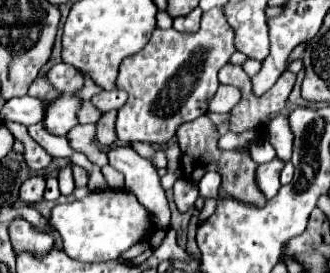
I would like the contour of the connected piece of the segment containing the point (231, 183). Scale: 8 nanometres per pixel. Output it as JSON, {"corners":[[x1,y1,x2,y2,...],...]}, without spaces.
{"corners":[[207,114,199,116,195,122,187,122,187,124,179,126,179,130,177,130,177,142,181,146,181,170,183,170,183,176,187,180,199,182,199,178,207,170,217,170,223,176,223,194,229,194,233,198,239,198,243,202,257,204,257,206,265,204,267,198,263,198,263,194,261,194,261,190,259,190,259,186,255,182,257,164,243,150,237,150,237,148,233,148,233,150,221,150,217,146,217,142,219,142,219,130,209,120]]}

